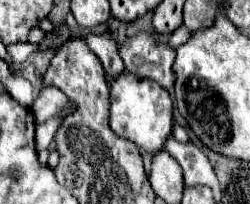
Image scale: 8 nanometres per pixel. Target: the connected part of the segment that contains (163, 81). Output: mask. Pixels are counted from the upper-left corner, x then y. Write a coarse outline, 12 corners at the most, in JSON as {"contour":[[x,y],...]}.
{"contour":[[148,34],[120,46],[128,72],[174,84],[172,48]]}

